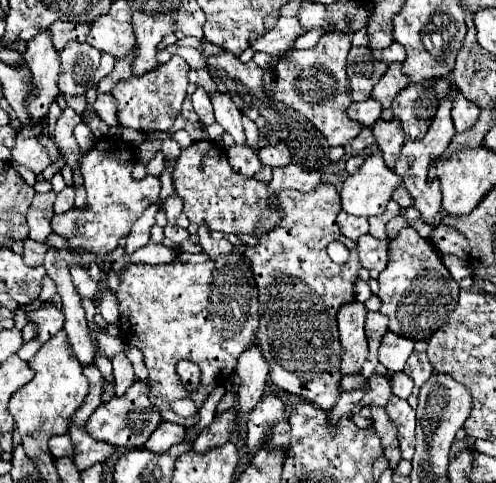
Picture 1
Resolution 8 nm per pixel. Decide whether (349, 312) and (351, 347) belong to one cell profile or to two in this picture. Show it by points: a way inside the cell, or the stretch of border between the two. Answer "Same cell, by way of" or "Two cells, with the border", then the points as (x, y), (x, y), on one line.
Same cell, by way of (345, 329)

